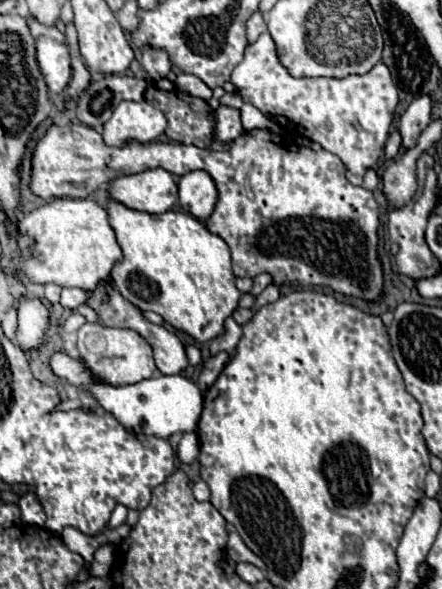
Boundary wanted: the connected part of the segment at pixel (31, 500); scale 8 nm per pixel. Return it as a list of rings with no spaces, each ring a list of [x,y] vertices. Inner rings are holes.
[[[35,495],[21,497],[19,507],[21,507],[21,515],[23,515],[25,523],[29,523],[31,527],[43,527],[45,515],[43,515],[43,509],[41,509],[41,505],[39,505]]]

